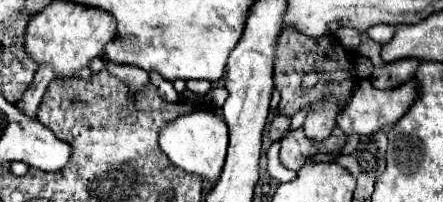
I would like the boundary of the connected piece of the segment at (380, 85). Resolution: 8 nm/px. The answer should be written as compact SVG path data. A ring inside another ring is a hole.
M402 59L396 63L386 63L382 69L374 71L372 85L382 91L396 89L414 77L418 65L420 65L418 59Z

